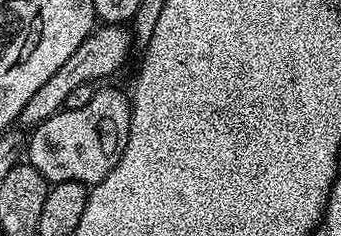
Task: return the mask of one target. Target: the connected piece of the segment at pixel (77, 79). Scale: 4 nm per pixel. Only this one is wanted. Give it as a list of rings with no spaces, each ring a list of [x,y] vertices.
[[[103,24],[96,27],[85,38],[85,42],[81,42],[81,46],[77,46],[73,58],[68,58],[62,66],[57,66],[57,74],[53,74],[53,78],[49,78],[49,82],[45,82],[45,86],[41,86],[41,90],[37,90],[37,94],[33,94],[33,98],[29,98],[29,102],[25,102],[25,110],[21,110],[18,123],[24,124],[27,130],[44,124],[48,118],[66,105],[69,93],[76,86],[95,84],[101,82],[99,80],[113,75],[126,62],[131,48],[133,49],[133,36],[124,25]]]

